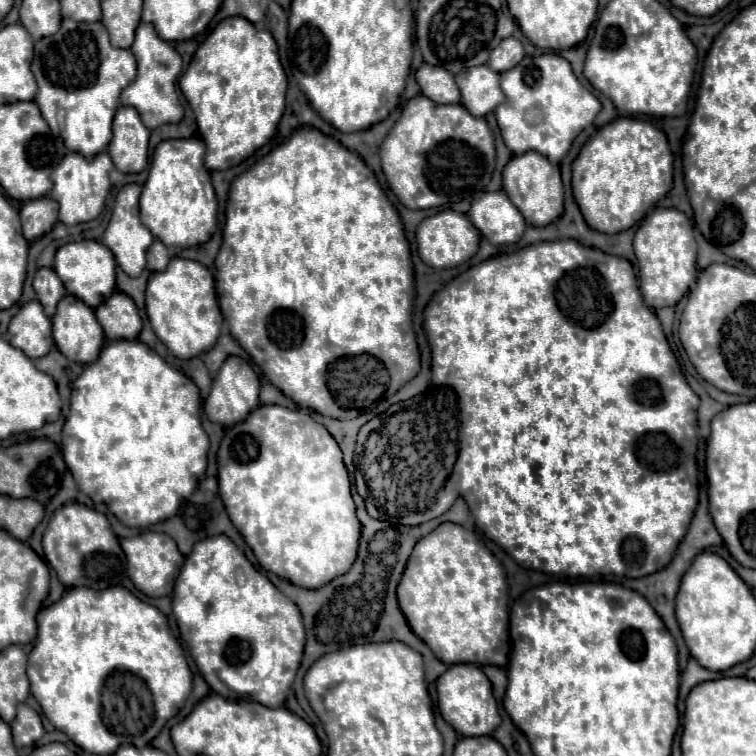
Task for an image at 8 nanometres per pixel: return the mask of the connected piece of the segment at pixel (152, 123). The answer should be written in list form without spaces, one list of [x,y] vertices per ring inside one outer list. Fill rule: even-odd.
[[[141,22],[135,30],[135,42],[131,46],[131,52],[137,60],[137,78],[127,88],[123,88],[121,104],[137,108],[147,128],[157,128],[165,122],[179,122],[183,118],[183,108],[177,96],[177,78],[181,74],[183,64],[177,50],[157,36],[153,24]]]

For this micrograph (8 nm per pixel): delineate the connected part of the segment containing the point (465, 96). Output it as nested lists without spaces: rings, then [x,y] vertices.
[[[485,64],[481,68],[465,68],[455,80],[461,88],[461,104],[473,112],[473,116],[485,116],[505,100],[499,88],[499,74]]]

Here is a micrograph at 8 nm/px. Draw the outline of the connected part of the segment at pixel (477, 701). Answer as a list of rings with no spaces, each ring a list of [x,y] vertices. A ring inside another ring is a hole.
[[[453,664],[437,678],[437,704],[443,720],[461,736],[487,736],[501,724],[491,682],[473,664]]]

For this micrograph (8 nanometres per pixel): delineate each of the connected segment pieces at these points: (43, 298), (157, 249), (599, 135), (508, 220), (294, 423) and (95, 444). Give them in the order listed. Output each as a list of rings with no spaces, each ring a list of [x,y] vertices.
[[[39,268],[33,278],[33,288],[37,292],[37,300],[45,308],[47,316],[55,314],[57,302],[65,296],[63,284],[61,284],[61,294],[59,294],[59,284],[61,284],[61,280],[53,268]]]
[[[155,240],[147,252],[147,268],[153,272],[159,272],[159,270],[165,270],[167,264],[169,264],[169,252],[167,252],[165,244]]]
[[[615,118],[613,122],[601,126],[579,150],[577,158],[571,164],[573,172],[573,196],[585,218],[585,222],[603,234],[617,234],[631,228],[635,222],[643,220],[645,212],[657,204],[669,190],[673,180],[673,154],[665,132],[653,124],[637,118]]]
[[[503,190],[483,192],[473,200],[469,210],[469,220],[491,244],[511,244],[517,242],[525,232],[525,220]]]
[[[259,406],[241,424],[227,430],[217,452],[217,466],[219,496],[225,510],[265,570],[295,586],[321,588],[351,568],[357,556],[361,524],[355,518],[341,450],[323,424],[285,406]]]
[[[115,340],[115,342],[107,342],[105,348],[101,348],[101,356],[93,362],[87,364],[85,370],[81,372],[81,376],[73,382],[73,390],[71,390],[71,412],[65,420],[63,426],[63,458],[67,468],[71,470],[77,486],[81,492],[85,492],[95,504],[107,504],[107,508],[111,510],[111,514],[115,514],[125,526],[131,528],[147,528],[151,524],[157,524],[161,520],[171,518],[179,504],[189,498],[193,494],[193,490],[197,488],[199,478],[205,474],[207,468],[207,450],[209,450],[209,438],[201,426],[201,434],[199,434],[199,388],[193,384],[193,380],[189,380],[183,372],[171,368],[153,348],[149,348],[147,344],[139,342],[139,340]]]

